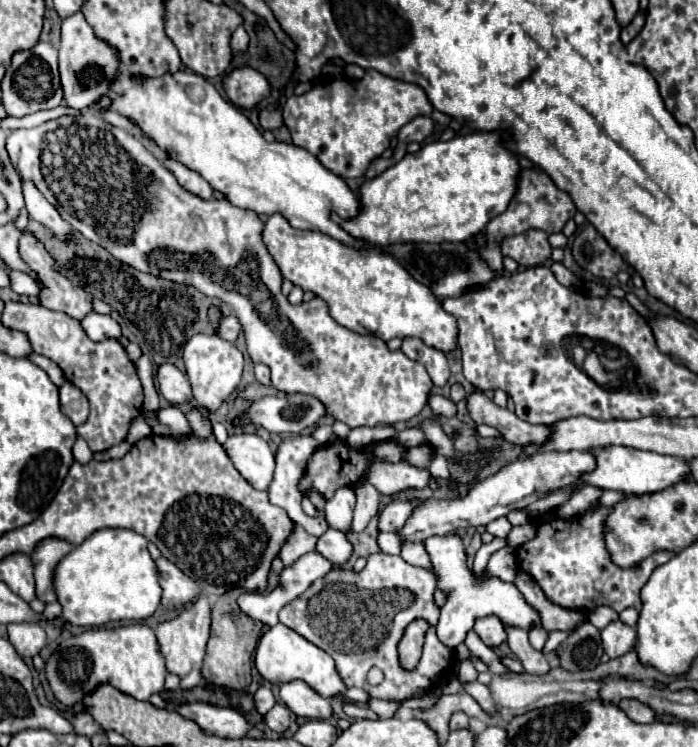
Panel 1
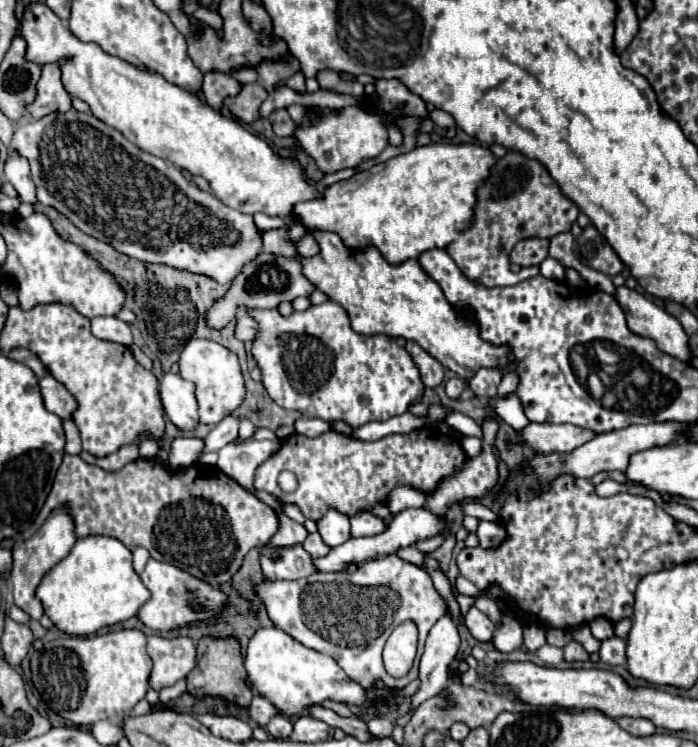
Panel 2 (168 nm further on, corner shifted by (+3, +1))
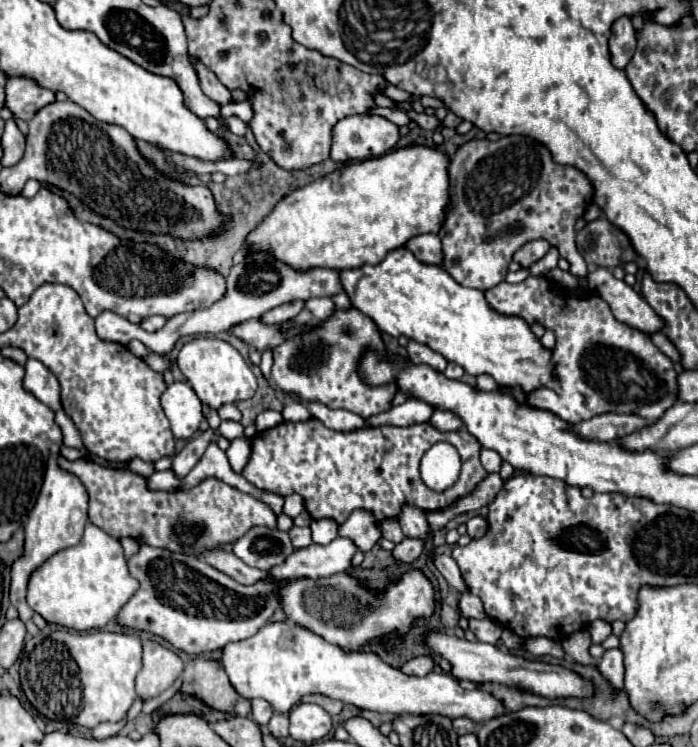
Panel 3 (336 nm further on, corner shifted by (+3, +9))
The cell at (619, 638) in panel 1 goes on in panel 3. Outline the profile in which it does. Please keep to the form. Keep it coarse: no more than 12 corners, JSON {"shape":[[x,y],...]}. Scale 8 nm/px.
{"shape":[[608,649],[600,661],[602,675],[616,687],[624,681],[620,649]]}

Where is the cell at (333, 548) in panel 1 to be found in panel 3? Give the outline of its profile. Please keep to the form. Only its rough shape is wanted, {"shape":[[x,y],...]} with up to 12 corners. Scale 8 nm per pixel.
{"shape":[[310,527],[290,529],[296,549],[312,545]]}

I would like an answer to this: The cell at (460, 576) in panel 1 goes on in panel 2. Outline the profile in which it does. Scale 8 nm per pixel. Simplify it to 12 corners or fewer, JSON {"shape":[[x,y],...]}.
{"shape":[[444,615],[420,657],[418,707],[448,687],[448,665],[460,647],[458,629]]}

